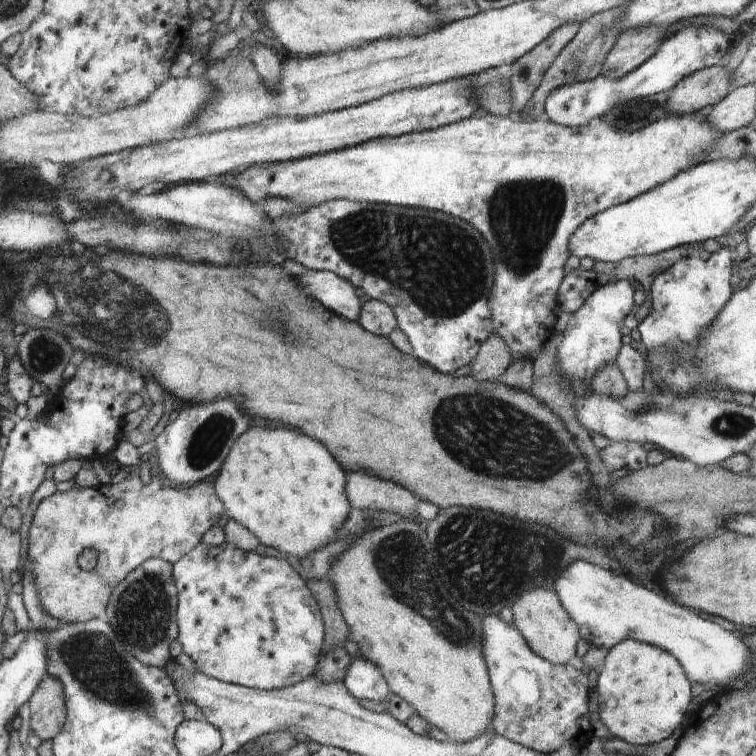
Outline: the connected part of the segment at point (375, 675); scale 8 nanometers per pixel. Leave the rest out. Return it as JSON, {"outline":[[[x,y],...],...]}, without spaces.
{"outline":[[[359,655],[352,660],[352,664],[342,681],[347,685],[351,695],[358,700],[376,700],[376,702],[388,704],[388,696],[392,695],[381,670],[372,661],[366,660]]]}

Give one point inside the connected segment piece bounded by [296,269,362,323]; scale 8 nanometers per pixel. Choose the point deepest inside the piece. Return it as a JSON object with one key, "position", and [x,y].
{"position":[334,292]}

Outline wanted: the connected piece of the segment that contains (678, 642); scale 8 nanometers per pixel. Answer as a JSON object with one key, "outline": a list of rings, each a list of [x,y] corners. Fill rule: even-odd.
{"outline":[[[576,560],[576,564],[568,564],[568,568],[562,570],[562,574],[556,578],[556,592],[560,592],[559,599],[563,607],[570,613],[572,620],[579,625],[584,640],[590,645],[605,646],[611,649],[626,639],[634,639],[643,643],[656,645],[671,652],[687,671],[687,676],[692,682],[706,684],[719,690],[727,688],[728,682],[739,674],[743,674],[744,667],[752,666],[752,654],[750,646],[740,638],[742,634],[727,631],[710,622],[700,618],[698,614],[692,614],[688,608],[682,608],[660,594],[630,582],[626,576],[616,576],[610,570],[604,570],[600,566]]]}

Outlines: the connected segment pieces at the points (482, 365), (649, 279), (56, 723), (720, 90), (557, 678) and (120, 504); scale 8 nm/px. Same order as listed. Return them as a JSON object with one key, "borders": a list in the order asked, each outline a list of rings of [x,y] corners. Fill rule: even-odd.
{"borders":[[[[492,334],[484,342],[479,354],[475,356],[475,362],[470,364],[472,367],[470,375],[481,381],[498,381],[511,362],[511,352],[504,339]]],[[[684,246],[668,249],[667,251],[662,251],[661,253],[655,255],[638,255],[635,257],[626,257],[616,262],[595,260],[593,269],[595,270],[595,273],[598,277],[601,274],[606,274],[606,276],[610,276],[611,280],[636,280],[637,283],[641,284],[642,288],[648,289],[656,276],[662,275],[667,268],[670,268],[673,264],[678,263],[680,259],[694,254],[693,251],[695,250],[696,246]]],[[[48,673],[29,705],[31,730],[41,741],[53,741],[64,730],[69,717],[63,682]]],[[[714,65],[688,75],[671,90],[669,114],[694,114],[718,104],[731,91],[733,72]]],[[[484,616],[484,638],[482,654],[488,670],[488,678],[492,687],[495,701],[494,722],[492,730],[500,736],[548,755],[550,752],[562,748],[564,744],[571,744],[574,748],[588,746],[593,735],[590,725],[590,710],[588,710],[588,684],[582,671],[578,672],[572,666],[552,664],[544,660],[532,648],[528,648],[527,641],[513,623],[507,623],[500,616]]],[[[137,467],[131,469],[128,472],[124,482],[117,485],[112,484],[100,484],[94,487],[82,487],[72,489],[71,491],[57,491],[51,497],[46,497],[38,506],[31,529],[29,530],[29,552],[28,556],[33,560],[33,571],[39,580],[40,594],[42,597],[43,605],[45,609],[57,619],[69,622],[69,623],[87,623],[94,619],[100,618],[100,614],[106,612],[106,604],[110,600],[110,594],[112,590],[119,586],[136,567],[139,567],[145,560],[155,558],[168,561],[174,564],[187,555],[193,548],[199,546],[203,542],[203,536],[216,526],[220,516],[226,514],[226,505],[219,499],[218,493],[215,491],[215,483],[208,481],[198,481],[194,484],[179,485],[176,483],[170,483],[166,478],[152,477],[151,482],[148,484],[142,483]],[[88,549],[94,549],[99,552],[99,565],[95,571],[84,570],[83,565],[80,564],[80,557],[84,551]]]]}

